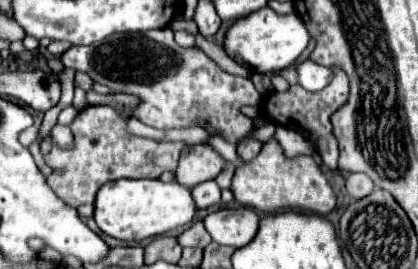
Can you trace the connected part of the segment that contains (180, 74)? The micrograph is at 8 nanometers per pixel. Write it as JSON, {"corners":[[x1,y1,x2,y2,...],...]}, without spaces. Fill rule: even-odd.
{"corners":[[169,27,109,35,101,43,67,49,61,61,65,67,87,73,113,93,139,97,133,117,155,129,203,127,209,135,223,137,229,143,239,143,253,129,253,121,241,113,243,105,257,105,261,99,251,79,225,73,195,45,177,47]]}

